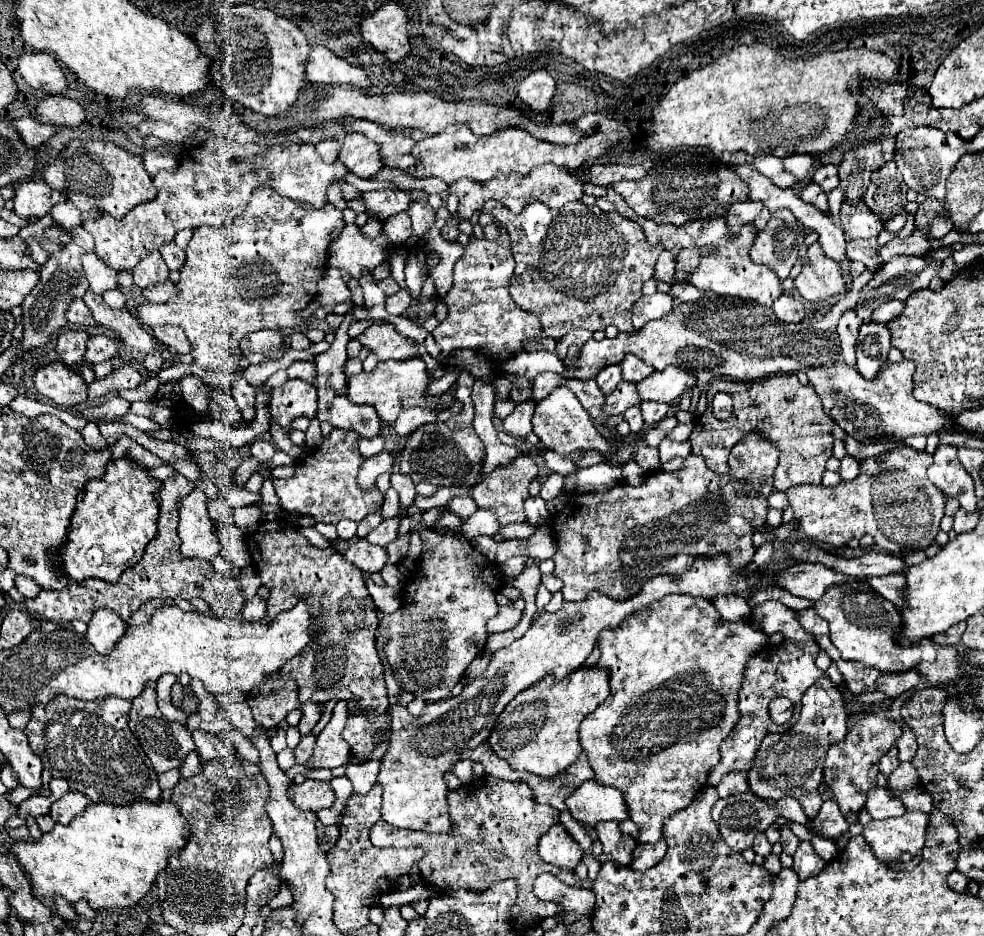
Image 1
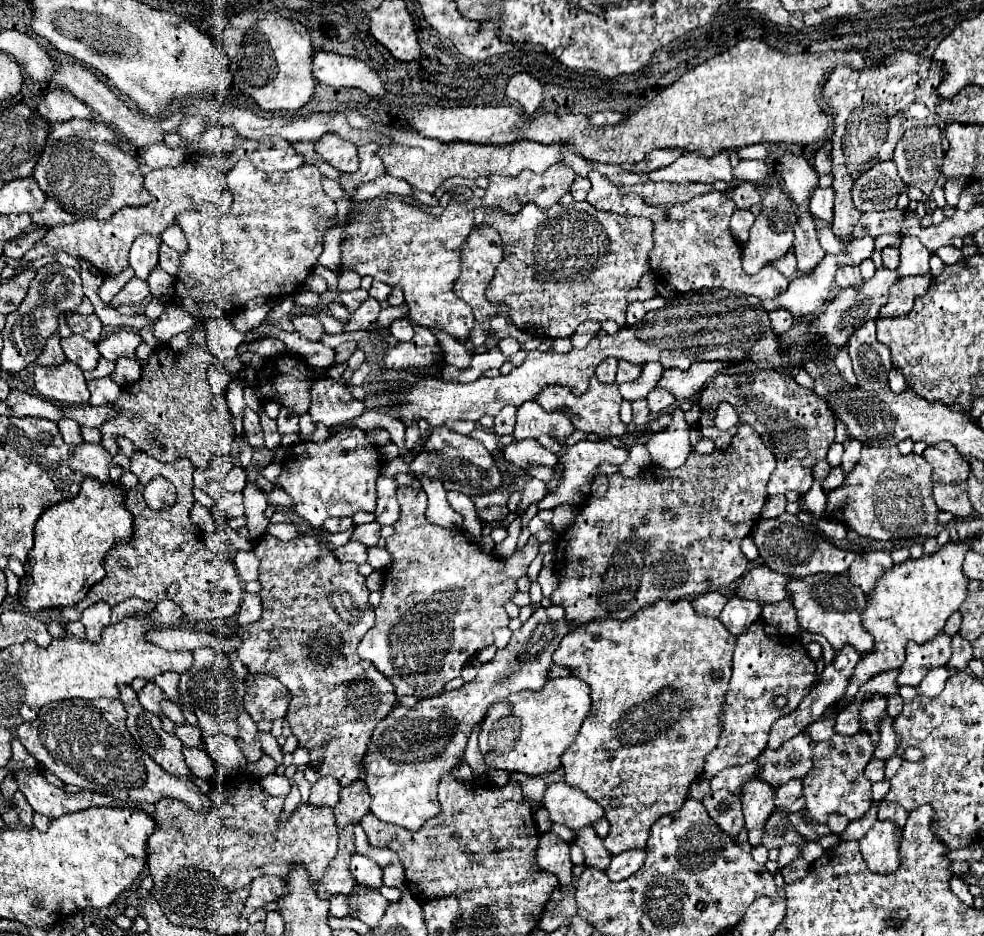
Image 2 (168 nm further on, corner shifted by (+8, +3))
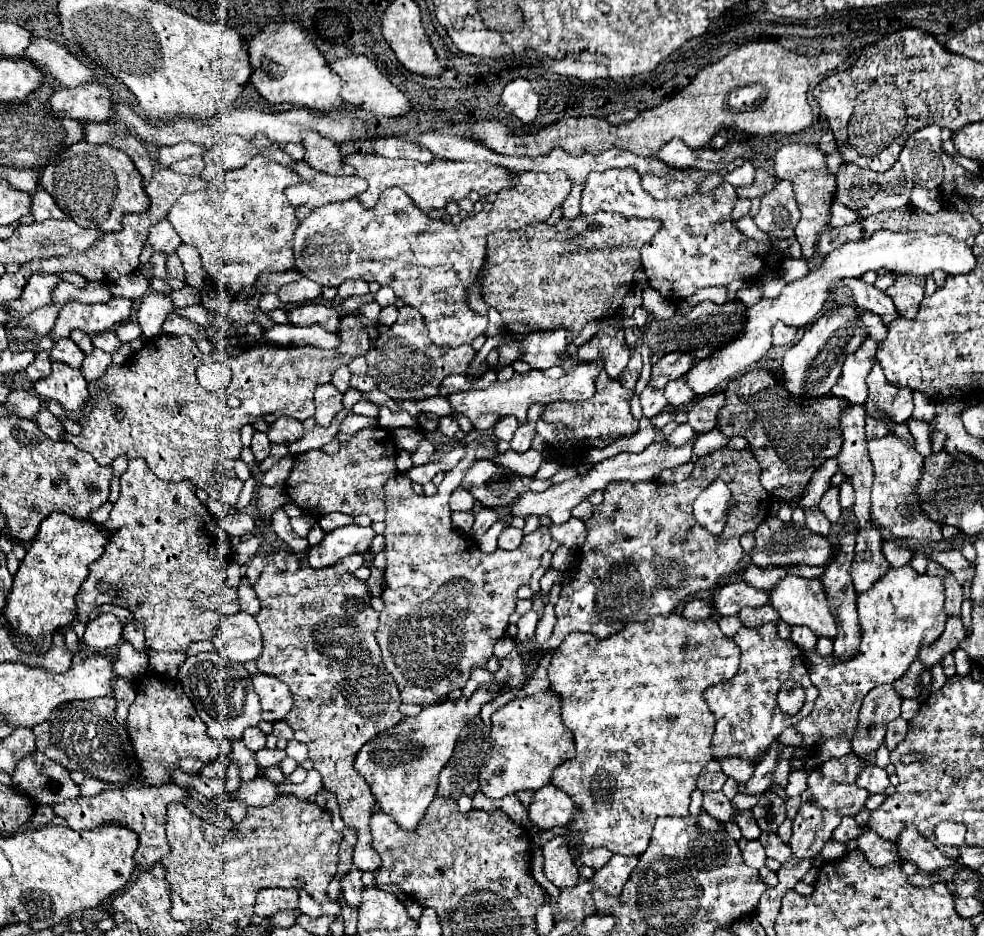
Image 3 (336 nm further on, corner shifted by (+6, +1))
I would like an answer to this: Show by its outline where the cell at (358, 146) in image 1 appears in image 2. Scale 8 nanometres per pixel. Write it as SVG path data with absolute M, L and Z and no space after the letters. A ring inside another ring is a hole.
M327 132L321 140L315 142L315 152L321 156L323 162L331 164L339 172L357 172L359 170L359 156L353 142L341 140L337 134Z

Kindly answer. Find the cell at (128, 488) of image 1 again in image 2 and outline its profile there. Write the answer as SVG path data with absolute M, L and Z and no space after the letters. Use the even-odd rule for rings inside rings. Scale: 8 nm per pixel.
M87 478L81 484L81 490L75 498L61 502L59 506L53 506L41 514L41 518L35 524L35 546L31 548L27 562L25 562L25 578L21 578L17 600L21 606L25 606L29 612L41 612L41 610L53 610L53 608L65 608L73 606L79 600L83 600L93 584L103 580L103 560L107 552L119 542L129 540L133 532L133 516L123 508L125 490L121 490L117 484L101 484L97 480Z

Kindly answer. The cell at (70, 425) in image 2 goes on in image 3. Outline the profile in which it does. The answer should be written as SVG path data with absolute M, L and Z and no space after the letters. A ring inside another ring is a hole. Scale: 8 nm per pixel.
M41 410L35 418L37 426L41 426L41 430L53 438L53 440L63 440L63 434L65 434L65 426L49 412L49 410Z

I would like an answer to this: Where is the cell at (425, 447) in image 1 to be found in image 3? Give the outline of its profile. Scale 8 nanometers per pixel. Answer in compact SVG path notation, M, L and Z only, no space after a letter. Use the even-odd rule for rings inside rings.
M475 460L473 466L465 470L461 488L469 490L483 506L497 508L515 502L523 492L523 480L491 460Z

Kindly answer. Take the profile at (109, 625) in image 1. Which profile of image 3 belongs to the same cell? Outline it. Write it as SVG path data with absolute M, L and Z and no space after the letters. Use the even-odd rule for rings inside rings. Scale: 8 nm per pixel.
M99 614L87 624L83 642L95 652L103 652L121 640L121 630L123 628L113 614Z

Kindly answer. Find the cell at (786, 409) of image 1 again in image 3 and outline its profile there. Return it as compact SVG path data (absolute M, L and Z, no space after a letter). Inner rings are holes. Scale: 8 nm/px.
M751 370L727 384L723 390L725 406L719 410L717 428L727 436L743 436L753 448L755 456L761 462L761 484L765 490L783 502L799 502L803 498L805 486L811 474L829 458L835 458L841 448L841 430L839 430L839 414L845 408L843 398L827 396L827 398L793 398L783 386L781 380L769 370Z

